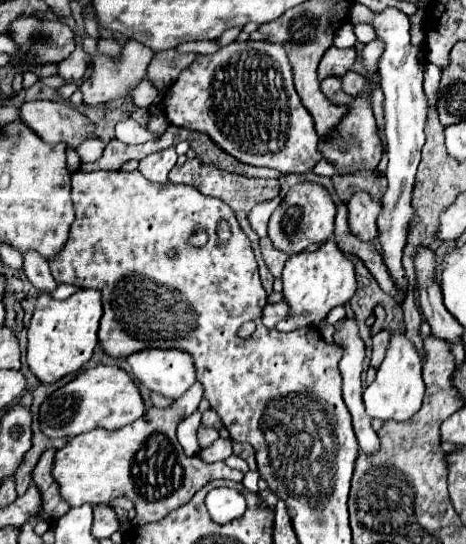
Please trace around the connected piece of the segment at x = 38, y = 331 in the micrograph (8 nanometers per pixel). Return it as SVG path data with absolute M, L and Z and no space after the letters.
M79 289L65 301L57 301L51 295L39 295L35 313L31 317L31 325L27 331L27 365L33 375L45 383L53 385L61 377L77 373L93 355L97 345L97 329L99 319L103 315L101 295L93 289Z

